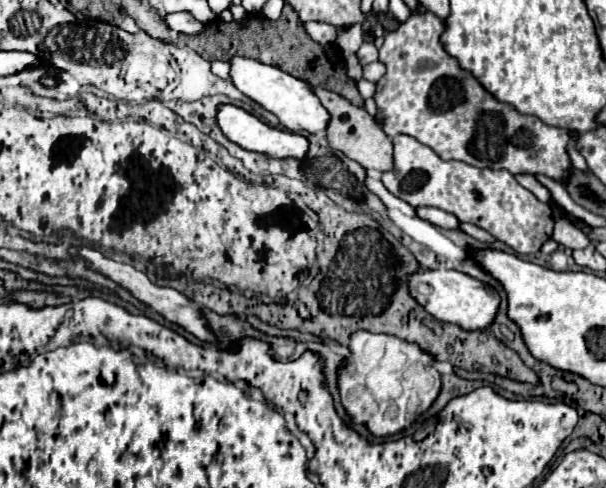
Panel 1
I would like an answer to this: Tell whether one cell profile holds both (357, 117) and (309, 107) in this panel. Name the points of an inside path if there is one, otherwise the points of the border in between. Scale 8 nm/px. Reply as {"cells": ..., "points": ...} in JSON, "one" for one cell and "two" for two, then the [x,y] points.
{"cells":"two","points":[[313,88],[312,91],[317,95],[320,103],[328,112],[327,127],[324,127],[323,132]]}

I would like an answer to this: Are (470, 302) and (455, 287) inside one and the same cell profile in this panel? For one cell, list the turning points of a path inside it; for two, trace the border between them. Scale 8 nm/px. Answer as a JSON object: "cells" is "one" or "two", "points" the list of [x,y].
{"cells":"one","points":[[463,293]]}

